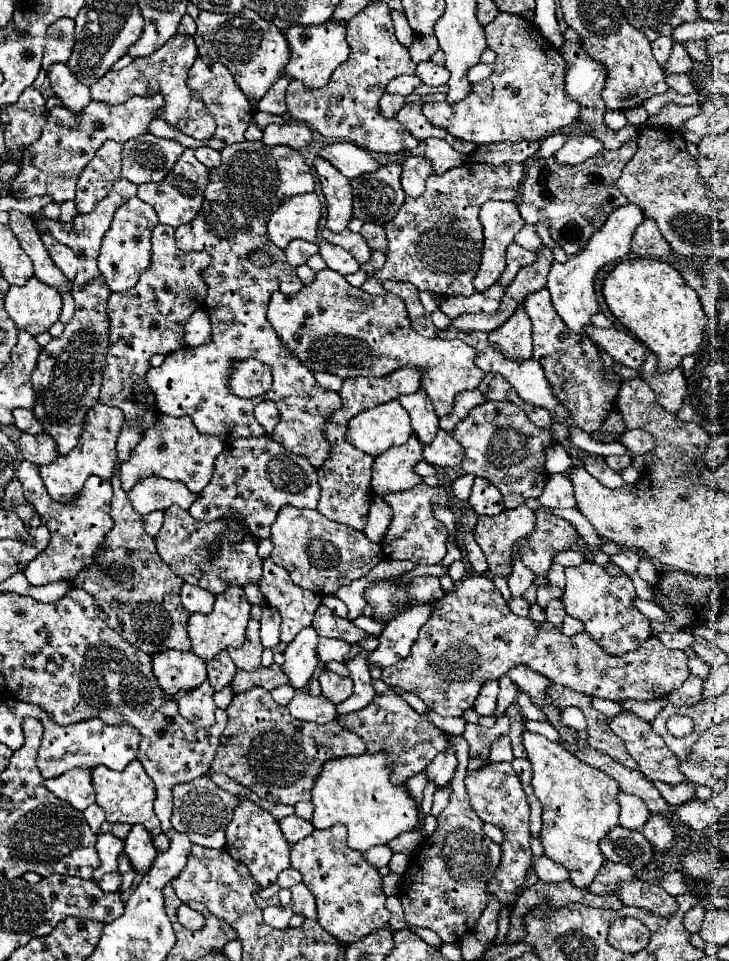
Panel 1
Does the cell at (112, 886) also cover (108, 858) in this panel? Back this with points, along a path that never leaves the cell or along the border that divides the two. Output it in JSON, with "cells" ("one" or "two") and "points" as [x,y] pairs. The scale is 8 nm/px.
{"cells":"two","points":[[98,882],[101,881],[103,879],[103,876],[106,876],[107,874],[118,873]]}

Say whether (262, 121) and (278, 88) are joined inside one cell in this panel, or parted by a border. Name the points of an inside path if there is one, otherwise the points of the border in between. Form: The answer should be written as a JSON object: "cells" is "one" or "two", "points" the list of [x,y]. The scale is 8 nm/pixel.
{"cells":"two","points":[[256,109],[265,112],[270,112],[276,115],[282,115]]}

